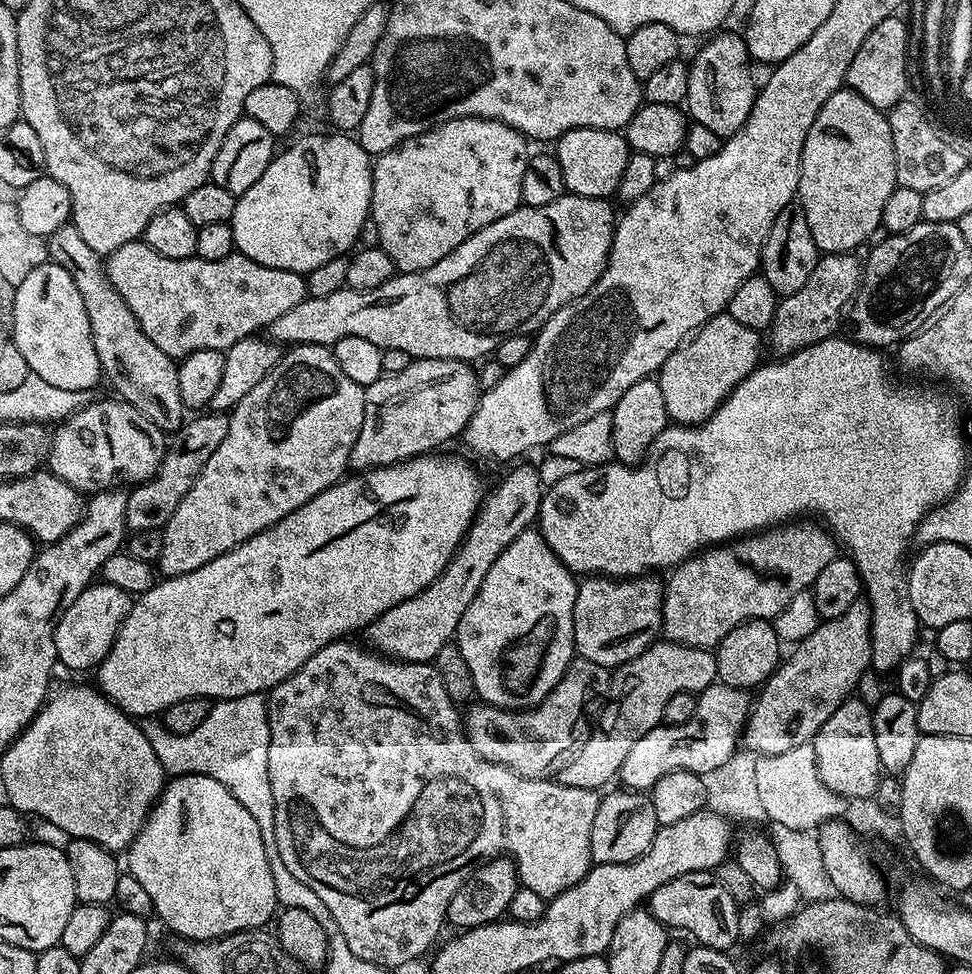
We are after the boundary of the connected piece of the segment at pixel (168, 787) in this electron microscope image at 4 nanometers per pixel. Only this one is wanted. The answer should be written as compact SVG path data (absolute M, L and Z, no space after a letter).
M173 776L165 783L160 797L156 800L156 805L148 813L147 820L140 827L140 832L134 838L134 842L126 850L128 864L126 860L127 875L138 878L139 884L150 894L152 911L155 919L160 919L166 927L173 933L173 937L182 940L217 940L223 936L229 936L235 932L251 932L265 927L264 924L277 915L278 905L274 894L274 874L270 874L270 862L266 862L266 846L262 846L262 834L258 831L258 826L254 823L254 817L246 811L246 806L222 786L222 782L214 782L214 778L205 776Z

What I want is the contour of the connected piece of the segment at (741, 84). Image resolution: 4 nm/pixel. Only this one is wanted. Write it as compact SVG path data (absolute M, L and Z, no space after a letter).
M717 31L703 41L704 44L690 60L688 73L690 86L686 101L686 112L695 123L714 130L721 138L733 136L750 118L750 110L756 101L758 80L752 77L748 48L743 35Z

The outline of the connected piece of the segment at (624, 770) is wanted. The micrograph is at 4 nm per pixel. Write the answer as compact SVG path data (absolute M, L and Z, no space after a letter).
M719 682L711 684L705 692L696 696L696 709L687 722L661 722L654 730L638 738L626 762L622 762L619 783L624 783L621 785L633 792L647 793L656 785L658 778L666 778L666 774L674 774L675 771L703 774L725 765L741 747L749 711L750 696L745 689Z

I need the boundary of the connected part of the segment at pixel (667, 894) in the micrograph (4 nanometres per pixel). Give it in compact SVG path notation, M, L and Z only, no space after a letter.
M687 872L682 874L682 878L674 878L674 882L658 886L658 890L654 890L654 894L648 897L646 907L665 928L689 932L699 947L728 952L740 940L738 914L741 905L730 898L730 893L712 872Z

